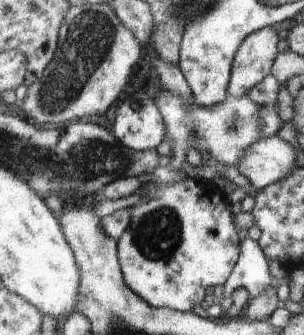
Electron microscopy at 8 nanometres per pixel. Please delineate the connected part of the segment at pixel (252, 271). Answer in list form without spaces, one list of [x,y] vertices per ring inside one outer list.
[[[243,238],[242,258],[231,270],[232,274],[224,285],[223,296],[231,297],[238,288],[245,288],[249,293],[249,299],[258,298],[271,286],[277,286],[279,280],[274,280],[269,270],[268,259],[261,251],[258,242],[251,238]]]

